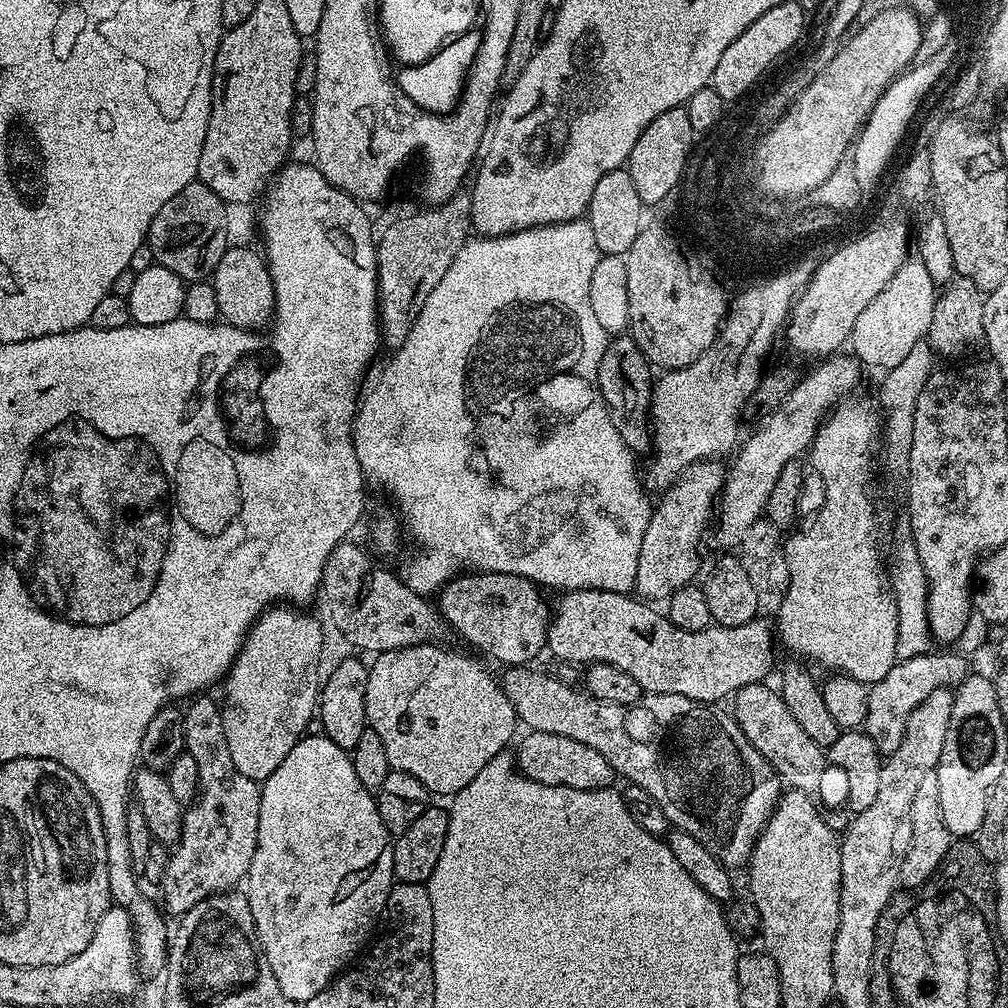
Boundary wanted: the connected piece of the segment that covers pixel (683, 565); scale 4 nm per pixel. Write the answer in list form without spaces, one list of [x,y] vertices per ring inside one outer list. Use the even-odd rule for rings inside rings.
[[[701,462],[691,464],[682,475],[671,484],[663,493],[659,501],[655,501],[650,526],[646,526],[646,534],[642,538],[642,550],[638,554],[638,574],[634,589],[637,597],[648,602],[667,602],[682,586],[693,583],[697,579],[696,571],[700,568],[700,560],[696,557],[696,551],[700,548],[700,539],[704,531],[709,531],[714,520],[714,509],[718,504],[718,497],[724,488],[725,465],[720,462]]]

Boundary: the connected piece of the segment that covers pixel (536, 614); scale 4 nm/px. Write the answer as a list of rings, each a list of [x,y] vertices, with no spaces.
[[[472,570],[453,576],[440,589],[438,611],[453,633],[464,636],[477,653],[485,652],[503,666],[528,666],[548,643],[550,604],[544,601],[543,594],[534,581],[524,576]]]

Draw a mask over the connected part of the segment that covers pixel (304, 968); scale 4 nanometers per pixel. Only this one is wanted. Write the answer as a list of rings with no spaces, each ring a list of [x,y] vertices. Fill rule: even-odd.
[[[323,734],[312,735],[301,737],[294,749],[287,754],[285,761],[261,785],[258,844],[255,846],[254,858],[250,862],[250,870],[246,877],[246,885],[248,884],[246,895],[250,902],[250,910],[254,914],[254,926],[260,939],[260,945],[266,954],[266,962],[270,962],[270,970],[274,970],[274,978],[278,978],[278,986],[282,990],[282,994],[286,994],[286,998],[297,1002],[314,998],[361,955],[362,949],[369,943],[380,917],[384,915],[386,898],[394,883],[388,879],[388,859],[392,857],[394,842],[392,834],[386,830],[385,823],[382,822],[375,795],[366,790],[362,782],[359,781],[347,749],[331,742]]]

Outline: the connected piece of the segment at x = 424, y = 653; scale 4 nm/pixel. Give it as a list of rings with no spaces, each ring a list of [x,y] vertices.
[[[443,643],[438,644],[415,644],[414,646],[406,646],[405,648],[399,648],[398,650],[390,650],[389,652],[381,652],[379,655],[375,657],[376,661],[371,661],[369,670],[368,670],[368,681],[366,682],[366,718],[368,719],[367,727],[374,734],[378,734],[378,738],[382,738],[382,746],[386,746],[386,758],[388,759],[389,769],[405,772],[406,774],[410,774],[414,778],[418,778],[418,782],[422,782],[422,786],[426,786],[426,790],[430,794],[435,794],[436,792],[440,796],[445,796],[445,798],[451,798],[456,795],[457,792],[462,791],[462,789],[470,783],[478,774],[478,770],[482,770],[482,766],[486,766],[486,762],[490,762],[499,754],[499,752],[505,751],[509,747],[508,743],[512,740],[512,735],[515,734],[516,728],[518,729],[518,721],[516,718],[516,711],[514,710],[514,706],[510,702],[510,698],[506,693],[504,693],[504,685],[501,683],[499,679],[496,680],[491,676],[490,673],[487,672],[486,669],[483,668],[482,665],[479,664],[478,661],[475,660],[477,657],[475,655],[467,656],[464,652],[455,652],[454,649],[448,648],[452,646],[445,646]]]

